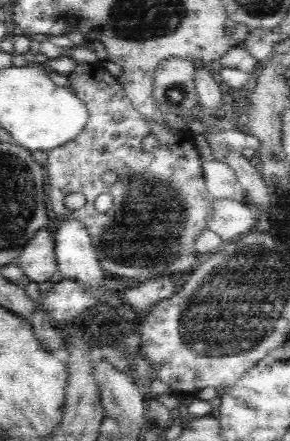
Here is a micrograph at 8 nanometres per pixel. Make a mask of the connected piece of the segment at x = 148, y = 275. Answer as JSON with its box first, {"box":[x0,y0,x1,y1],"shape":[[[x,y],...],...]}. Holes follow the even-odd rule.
{"box":[44,63,214,283],"shape":[[[101,63],[78,65],[75,73],[69,77],[70,88],[79,99],[86,103],[88,122],[83,131],[75,139],[48,153],[44,165],[47,183],[47,196],[51,199],[52,210],[61,220],[79,220],[91,238],[99,263],[105,272],[127,279],[137,279],[143,283],[159,275],[170,275],[177,281],[187,275],[201,259],[195,252],[193,243],[201,231],[207,230],[207,213],[214,197],[207,192],[201,160],[193,146],[194,132],[190,129],[171,132],[163,124],[146,120],[131,105],[121,83],[107,72]],[[149,133],[157,137],[157,147],[153,151],[143,149],[143,140]],[[115,169],[119,173],[118,182],[111,188],[103,184],[101,175],[105,171]],[[69,193],[83,193],[86,205],[76,212],[69,213],[63,199]],[[101,193],[111,193],[113,204],[106,212],[100,213],[94,201]]]}

